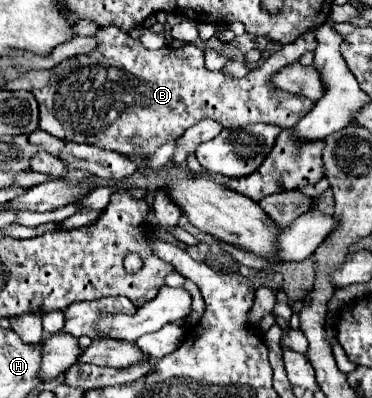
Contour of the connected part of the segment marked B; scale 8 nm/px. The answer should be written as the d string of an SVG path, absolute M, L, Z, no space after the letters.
M116 26L100 28L96 38L100 40L100 46L92 54L64 60L54 68L54 76L44 88L32 90L40 104L40 130L66 142L92 144L126 156L152 156L162 144L180 138L190 126L204 118L216 120L222 128L238 128L254 122L292 128L314 108L314 102L306 96L296 96L270 84L270 76L274 72L296 62L302 54L316 50L314 32L306 32L292 44L280 46L260 68L248 72L244 78L228 78L220 70L206 70L204 52L192 44L184 44L178 48L164 46L158 50L146 50L142 42L134 40L128 32L122 32Z

